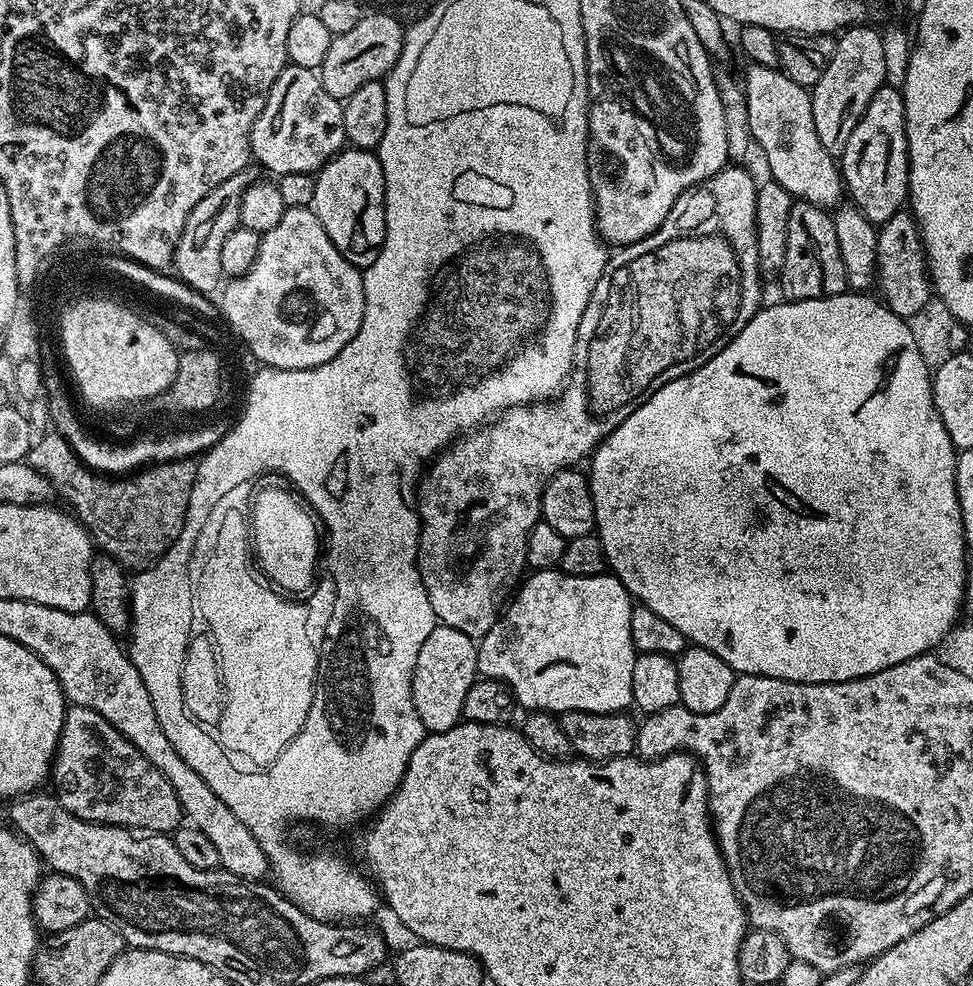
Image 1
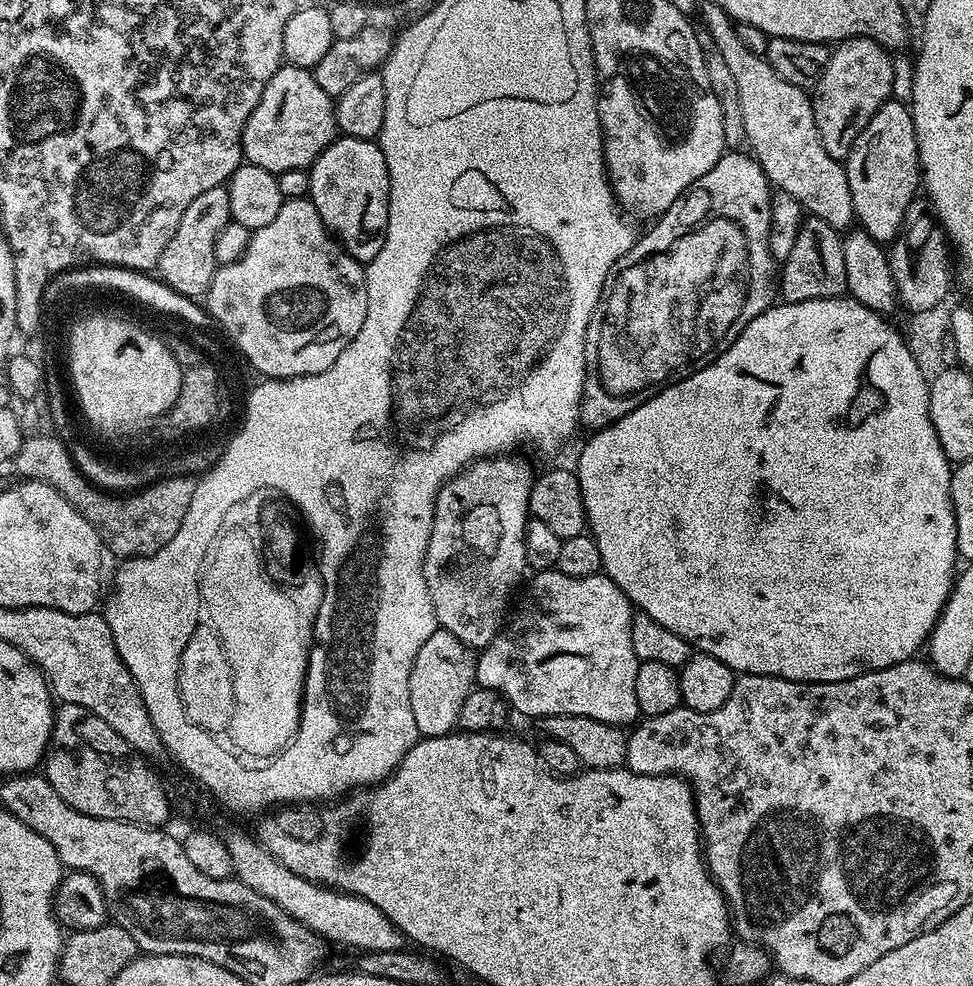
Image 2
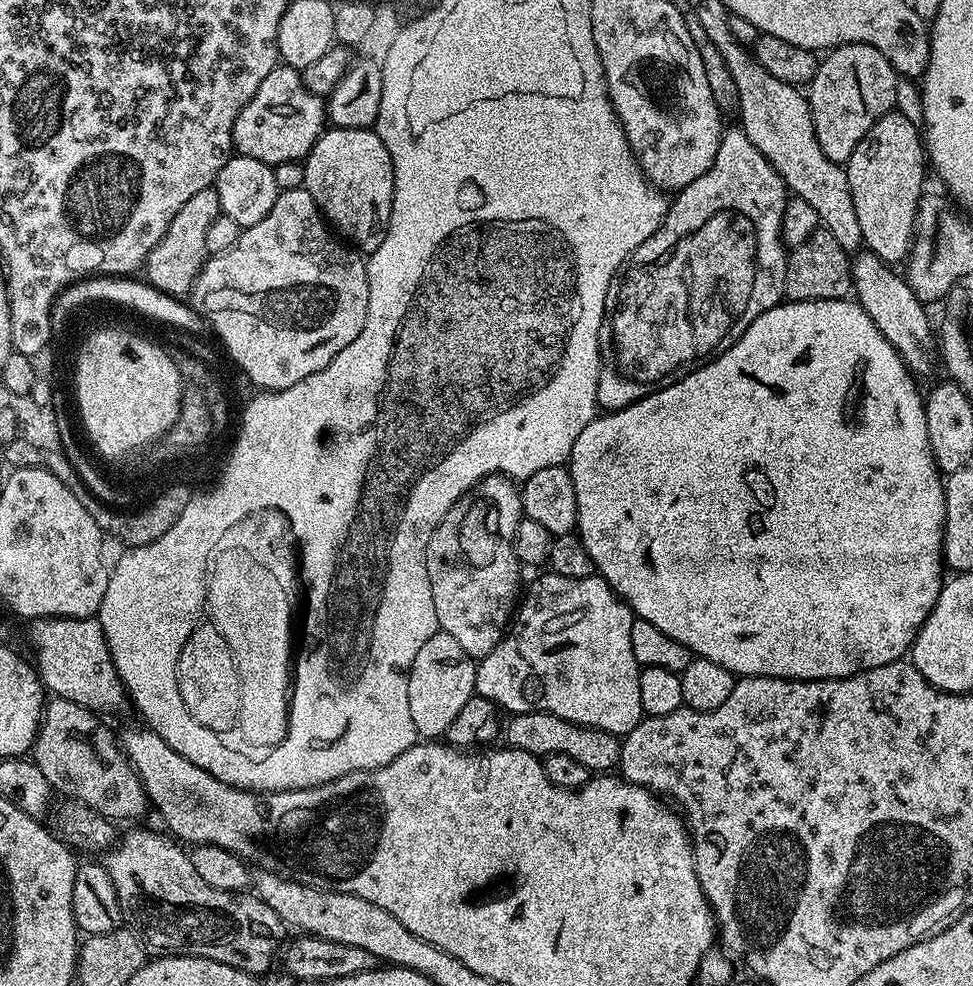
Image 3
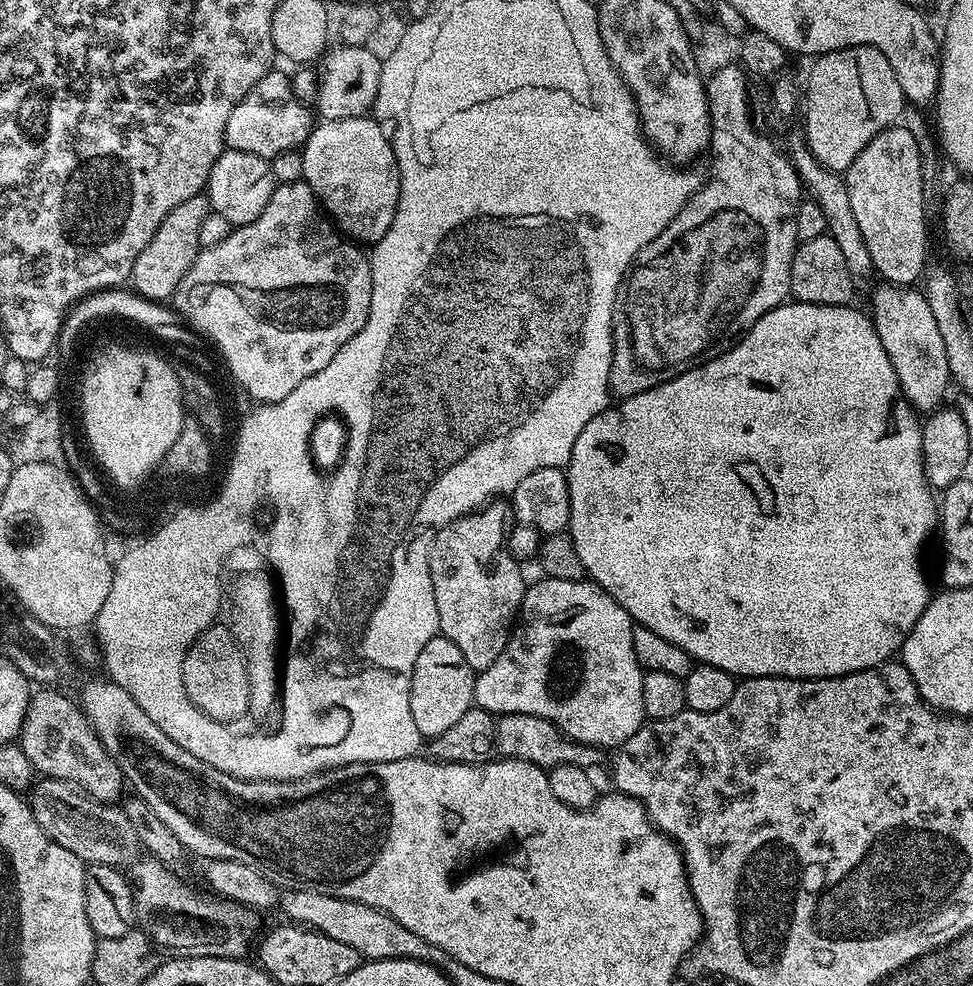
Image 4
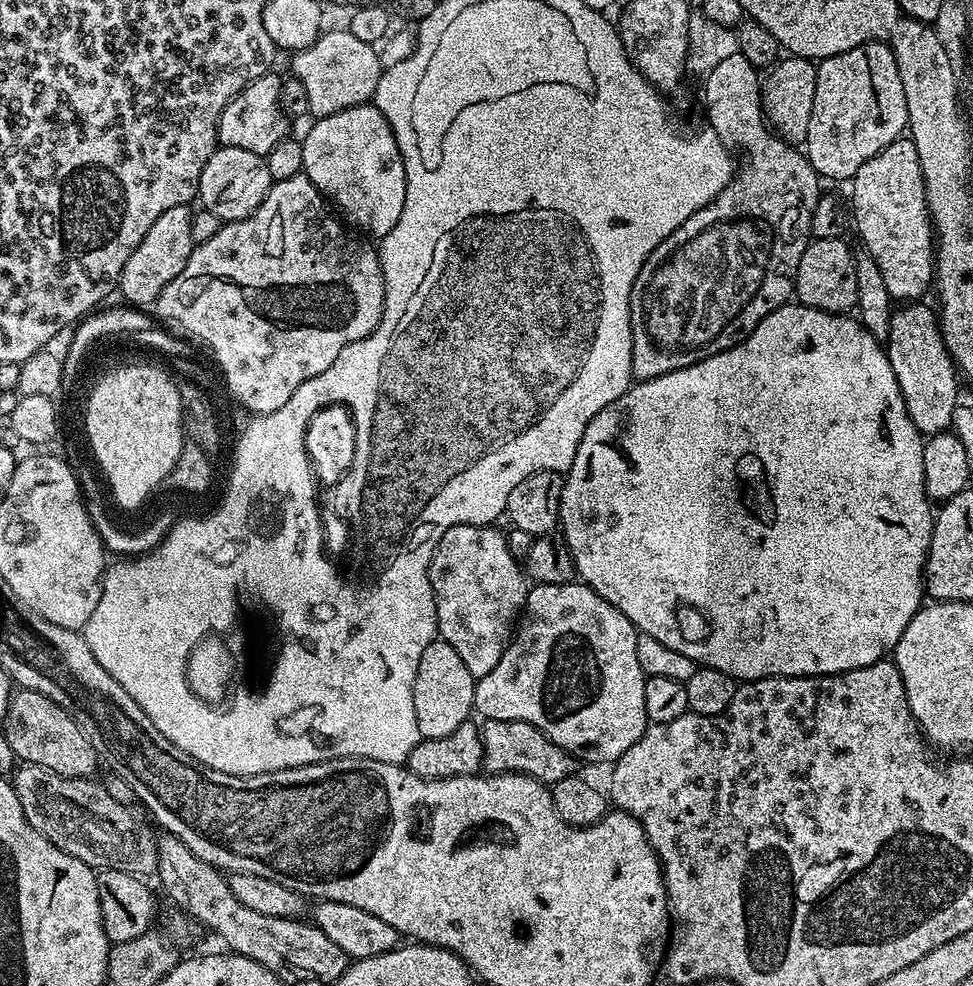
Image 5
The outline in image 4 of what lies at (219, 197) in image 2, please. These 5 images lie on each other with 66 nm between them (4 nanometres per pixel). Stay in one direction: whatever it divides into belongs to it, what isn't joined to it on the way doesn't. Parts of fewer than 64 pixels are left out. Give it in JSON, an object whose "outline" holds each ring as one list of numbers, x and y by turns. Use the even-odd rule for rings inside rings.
{"outline":[[204,194,194,198,186,198,162,218,162,226,154,230,154,238,146,245,146,250,138,254,138,262,134,262,134,270,130,277,130,288,148,300,159,302,171,301,174,290,178,290,178,282,186,278,186,270,196,260,201,250,198,242,198,229,210,211,208,197]]}

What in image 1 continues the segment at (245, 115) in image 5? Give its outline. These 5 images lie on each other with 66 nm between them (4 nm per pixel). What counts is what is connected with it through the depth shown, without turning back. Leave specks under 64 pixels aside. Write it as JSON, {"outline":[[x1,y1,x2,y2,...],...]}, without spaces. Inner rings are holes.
{"outline":[[289,63,288,67,278,74,270,94,266,98,266,106,262,114,258,114,258,122,252,127,252,160,261,169,273,172,276,178,286,174,317,173,325,164,331,162,346,144,346,126,344,125,344,106,335,100,322,86,319,75,306,66]]}

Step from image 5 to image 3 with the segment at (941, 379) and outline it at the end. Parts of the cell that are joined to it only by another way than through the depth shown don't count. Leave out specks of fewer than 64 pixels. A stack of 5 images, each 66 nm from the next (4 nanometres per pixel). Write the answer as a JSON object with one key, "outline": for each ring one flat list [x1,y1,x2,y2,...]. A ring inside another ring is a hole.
{"outline":[[861,250,855,253,852,265,852,292,856,303,861,304,866,310,866,314,870,314,870,318,874,322,874,326,878,326,878,330,882,330,882,334,886,338,886,342,890,342,890,346,894,346,894,350,898,350,898,354,904,359,904,365,908,367,908,371,913,377,928,376,932,372,932,367,938,364,937,337,934,335,934,326,932,330,932,320,928,317,929,309,914,294,914,290,910,287,907,279,900,276,895,267,887,264,882,258,878,258,878,254,867,250]]}

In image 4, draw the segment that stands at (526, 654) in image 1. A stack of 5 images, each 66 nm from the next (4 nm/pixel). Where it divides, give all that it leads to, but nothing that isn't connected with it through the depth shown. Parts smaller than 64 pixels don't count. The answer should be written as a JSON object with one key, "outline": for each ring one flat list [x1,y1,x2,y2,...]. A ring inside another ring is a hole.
{"outline":[[540,578,525,591,518,623,502,654,476,676,472,695,475,707,493,714,534,714,546,718,559,732,580,744,601,750,619,748,646,722,642,706,645,671,634,654,633,627,634,621,625,608,591,580]]}

